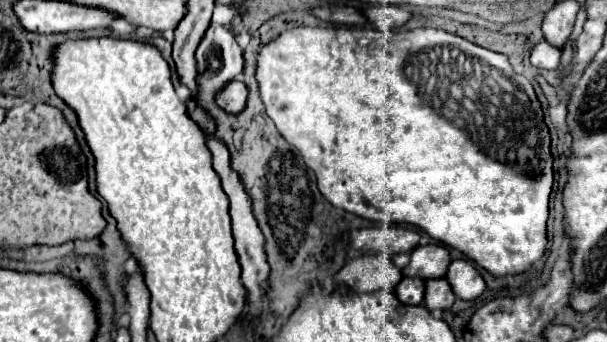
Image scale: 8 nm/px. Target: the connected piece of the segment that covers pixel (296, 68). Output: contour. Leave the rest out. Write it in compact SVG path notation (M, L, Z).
M302 26L302 28L292 28L292 30L282 32L278 38L270 40L258 52L256 80L258 80L260 98L266 106L268 116L272 118L272 122L276 124L284 140L288 140L300 152L300 156L304 158L304 164L314 170L318 178L318 190L336 208L344 208L366 220L374 220L373 224L378 228L392 228L392 226L397 226L394 224L407 224L407 228L416 230L418 234L419 229L422 229L432 238L444 242L446 246L458 248L472 262L476 262L478 266L482 266L484 270L496 276L504 276L508 272L512 274L522 272L544 254L548 198L552 192L550 134L544 124L544 114L542 114L542 108L534 94L532 84L524 76L512 70L504 54L486 50L460 36L448 34L444 30L434 30L434 28L418 28L418 30L406 30L406 32L380 32L380 30L344 28L344 26L340 28Z

